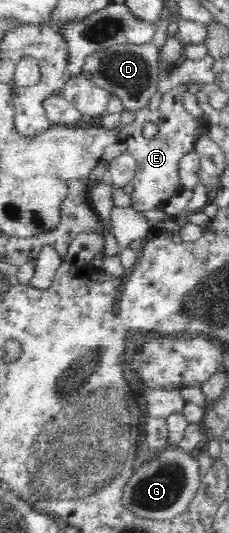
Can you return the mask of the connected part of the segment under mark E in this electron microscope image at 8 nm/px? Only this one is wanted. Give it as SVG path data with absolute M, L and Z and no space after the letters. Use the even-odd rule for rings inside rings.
M171 90L167 94L157 92L150 101L150 105L139 110L135 114L135 118L131 124L123 126L119 132L119 140L127 145L127 152L131 153L136 160L136 169L134 177L131 179L133 184L133 194L130 195L130 202L127 206L132 206L135 210L147 212L153 208L162 208L168 201L168 198L177 195L183 188L178 175L178 162L186 153L193 150L196 136L205 132L205 123L202 118L197 118L188 113L183 107L182 96L176 90ZM153 122L157 126L157 132L153 138L145 138L143 136L143 124Z

